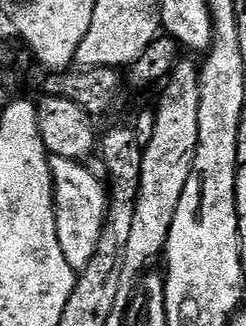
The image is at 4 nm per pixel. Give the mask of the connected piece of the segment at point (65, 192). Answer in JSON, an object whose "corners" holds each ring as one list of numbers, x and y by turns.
{"corners":[[50,157,50,173,54,179,56,238,60,238,60,250,64,250,64,258,68,258,68,266,72,266,75,273,84,271,92,254,96,254,96,246,100,242,100,234,106,221,108,203,107,185,101,179,98,181,86,166,76,160]]}

